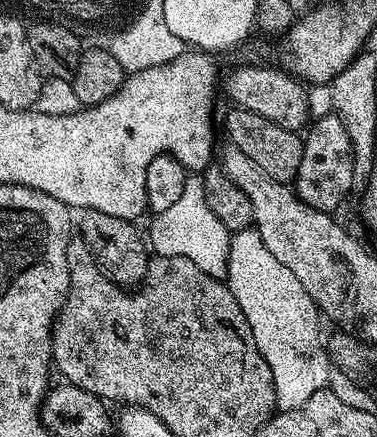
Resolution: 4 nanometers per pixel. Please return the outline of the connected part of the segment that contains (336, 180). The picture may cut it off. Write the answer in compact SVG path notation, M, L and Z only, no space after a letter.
M331 113L325 117L316 119L307 129L304 135L302 148L301 165L293 180L293 188L296 197L302 199L307 206L314 210L335 212L348 196L349 192L354 191L354 152L352 150L349 134L341 118L336 113Z

